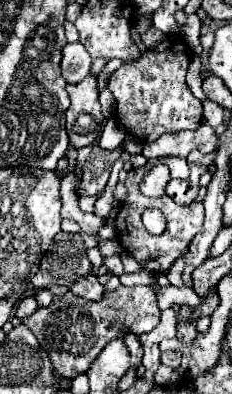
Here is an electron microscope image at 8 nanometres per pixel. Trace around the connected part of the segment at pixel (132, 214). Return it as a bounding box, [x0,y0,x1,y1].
[114,162,204,272]

